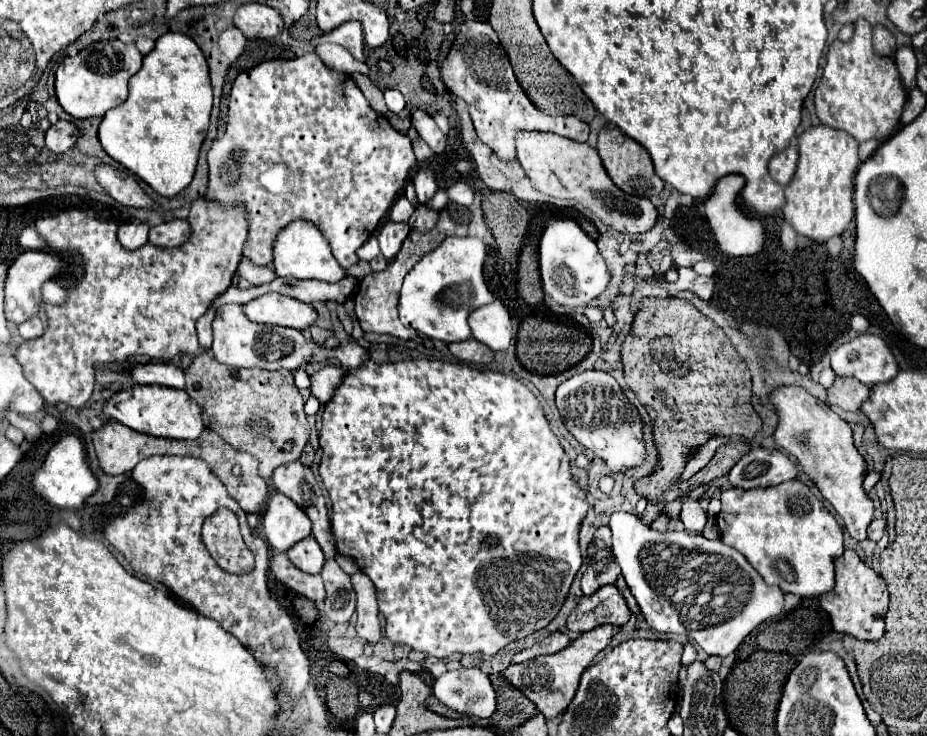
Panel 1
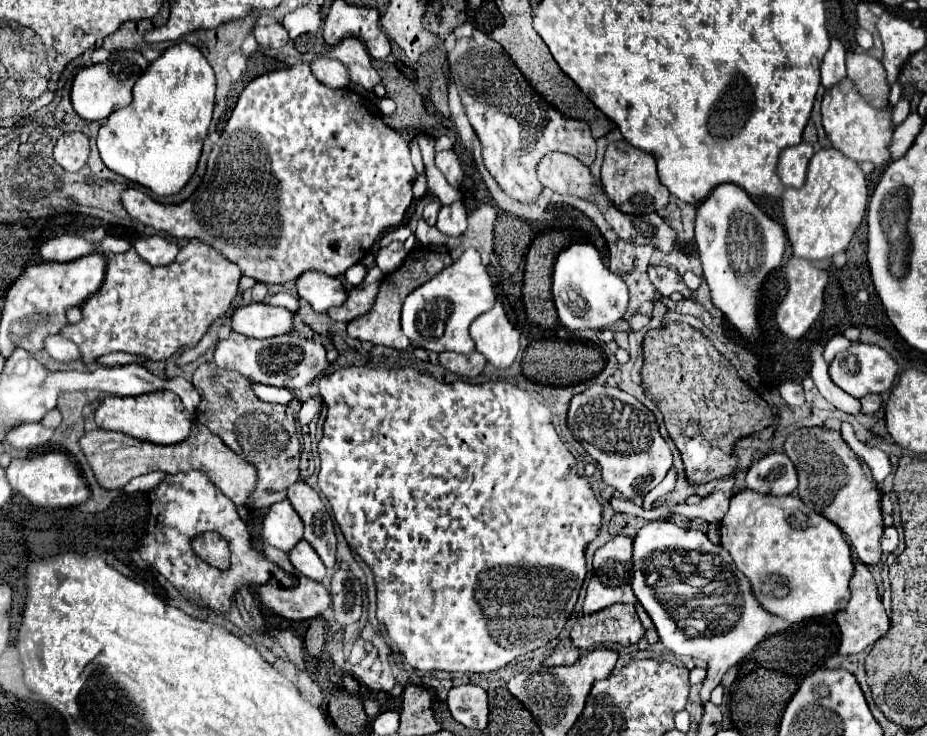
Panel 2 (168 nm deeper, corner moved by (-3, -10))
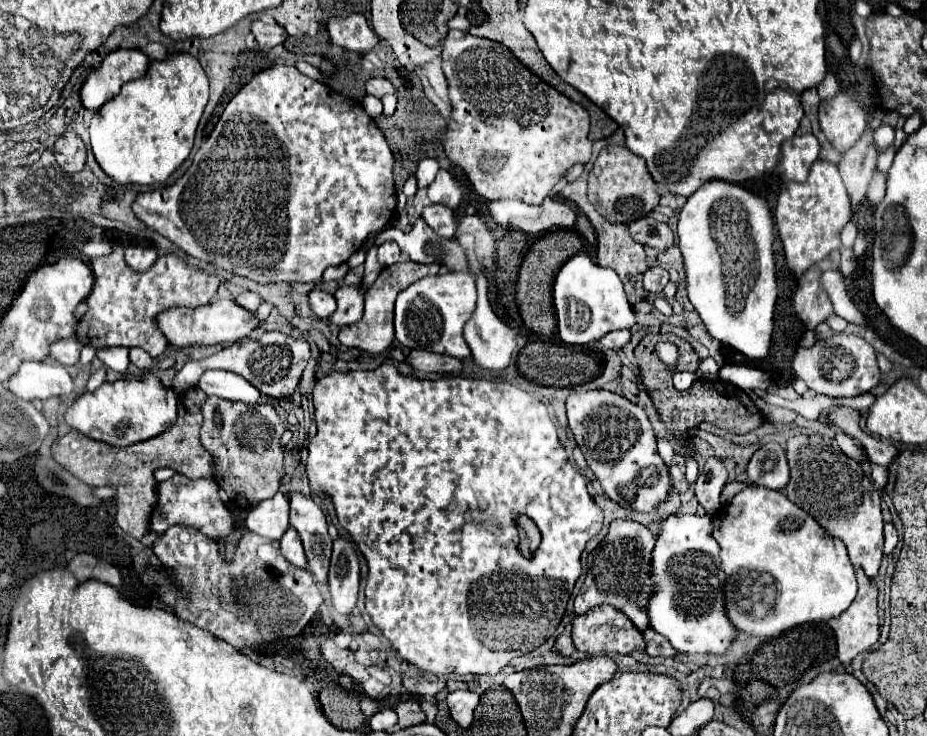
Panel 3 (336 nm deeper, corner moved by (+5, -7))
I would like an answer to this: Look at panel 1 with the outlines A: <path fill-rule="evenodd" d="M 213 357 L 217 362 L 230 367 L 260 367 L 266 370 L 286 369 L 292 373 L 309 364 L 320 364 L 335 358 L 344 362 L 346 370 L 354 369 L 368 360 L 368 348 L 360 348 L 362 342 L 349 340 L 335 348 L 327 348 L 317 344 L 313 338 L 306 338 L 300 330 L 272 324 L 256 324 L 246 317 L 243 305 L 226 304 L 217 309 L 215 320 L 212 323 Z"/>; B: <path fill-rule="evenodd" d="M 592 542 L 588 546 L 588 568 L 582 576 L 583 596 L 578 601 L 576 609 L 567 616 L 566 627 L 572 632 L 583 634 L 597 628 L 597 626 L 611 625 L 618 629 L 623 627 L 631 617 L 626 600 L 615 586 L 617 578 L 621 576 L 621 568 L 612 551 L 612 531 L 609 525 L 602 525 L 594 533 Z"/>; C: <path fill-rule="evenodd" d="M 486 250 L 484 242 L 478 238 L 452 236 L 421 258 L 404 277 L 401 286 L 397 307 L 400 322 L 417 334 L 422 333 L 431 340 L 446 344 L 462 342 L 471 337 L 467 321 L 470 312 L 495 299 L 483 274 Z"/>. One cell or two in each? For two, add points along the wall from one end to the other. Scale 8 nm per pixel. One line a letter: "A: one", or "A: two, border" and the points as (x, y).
A: one
B: two, border (614, 585), (602, 585), (594, 593), (584, 595)
C: one

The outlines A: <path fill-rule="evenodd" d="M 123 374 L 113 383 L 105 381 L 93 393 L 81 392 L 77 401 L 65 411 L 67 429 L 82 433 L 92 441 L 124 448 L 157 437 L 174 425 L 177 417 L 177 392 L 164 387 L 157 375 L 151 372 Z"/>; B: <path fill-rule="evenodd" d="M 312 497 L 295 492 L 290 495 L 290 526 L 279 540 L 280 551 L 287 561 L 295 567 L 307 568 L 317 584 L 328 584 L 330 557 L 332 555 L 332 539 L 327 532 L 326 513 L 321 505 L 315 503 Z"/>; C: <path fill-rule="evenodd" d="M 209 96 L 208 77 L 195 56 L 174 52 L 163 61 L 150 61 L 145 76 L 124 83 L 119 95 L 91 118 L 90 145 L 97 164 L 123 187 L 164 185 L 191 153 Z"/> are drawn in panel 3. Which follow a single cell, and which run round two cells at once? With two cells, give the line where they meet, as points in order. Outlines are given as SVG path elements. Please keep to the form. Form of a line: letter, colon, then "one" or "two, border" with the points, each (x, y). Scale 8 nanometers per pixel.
A: one
B: two, border (290, 526), (298, 534), (307, 567)
C: one

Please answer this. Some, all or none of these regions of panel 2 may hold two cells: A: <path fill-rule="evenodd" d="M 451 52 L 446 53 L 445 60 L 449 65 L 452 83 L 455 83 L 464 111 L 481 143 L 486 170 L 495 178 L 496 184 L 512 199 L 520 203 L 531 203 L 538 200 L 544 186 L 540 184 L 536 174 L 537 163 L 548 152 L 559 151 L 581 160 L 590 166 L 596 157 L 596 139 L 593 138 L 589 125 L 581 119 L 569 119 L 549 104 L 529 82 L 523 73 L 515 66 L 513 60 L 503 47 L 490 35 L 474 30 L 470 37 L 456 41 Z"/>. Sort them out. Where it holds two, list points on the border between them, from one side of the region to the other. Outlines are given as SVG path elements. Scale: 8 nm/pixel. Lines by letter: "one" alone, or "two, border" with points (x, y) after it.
A: one

